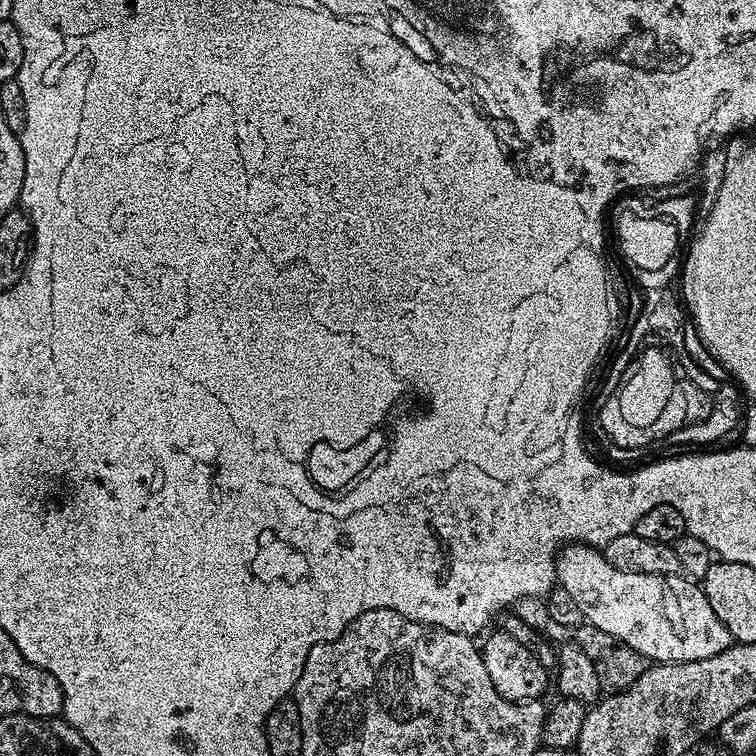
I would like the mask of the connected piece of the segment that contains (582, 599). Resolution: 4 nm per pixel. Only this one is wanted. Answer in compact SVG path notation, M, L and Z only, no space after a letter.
M566 544L556 558L556 578L559 587L564 587L565 594L576 603L577 610L584 615L583 619L587 623L593 624L598 630L606 630L606 634L614 634L614 638L626 642L626 646L638 650L638 654L650 662L698 662L731 648L734 643L730 630L726 630L726 626L718 622L718 614L710 610L710 602L703 587L683 575L659 576L618 570L610 566L601 549L592 548L588 544Z

